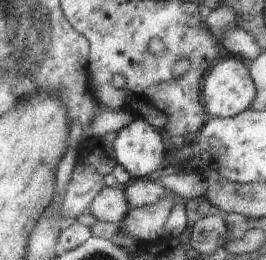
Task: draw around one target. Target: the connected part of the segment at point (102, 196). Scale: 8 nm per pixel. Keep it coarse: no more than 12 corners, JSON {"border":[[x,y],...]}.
{"border":[[124,186],[101,188],[89,208],[97,220],[122,222]]}

